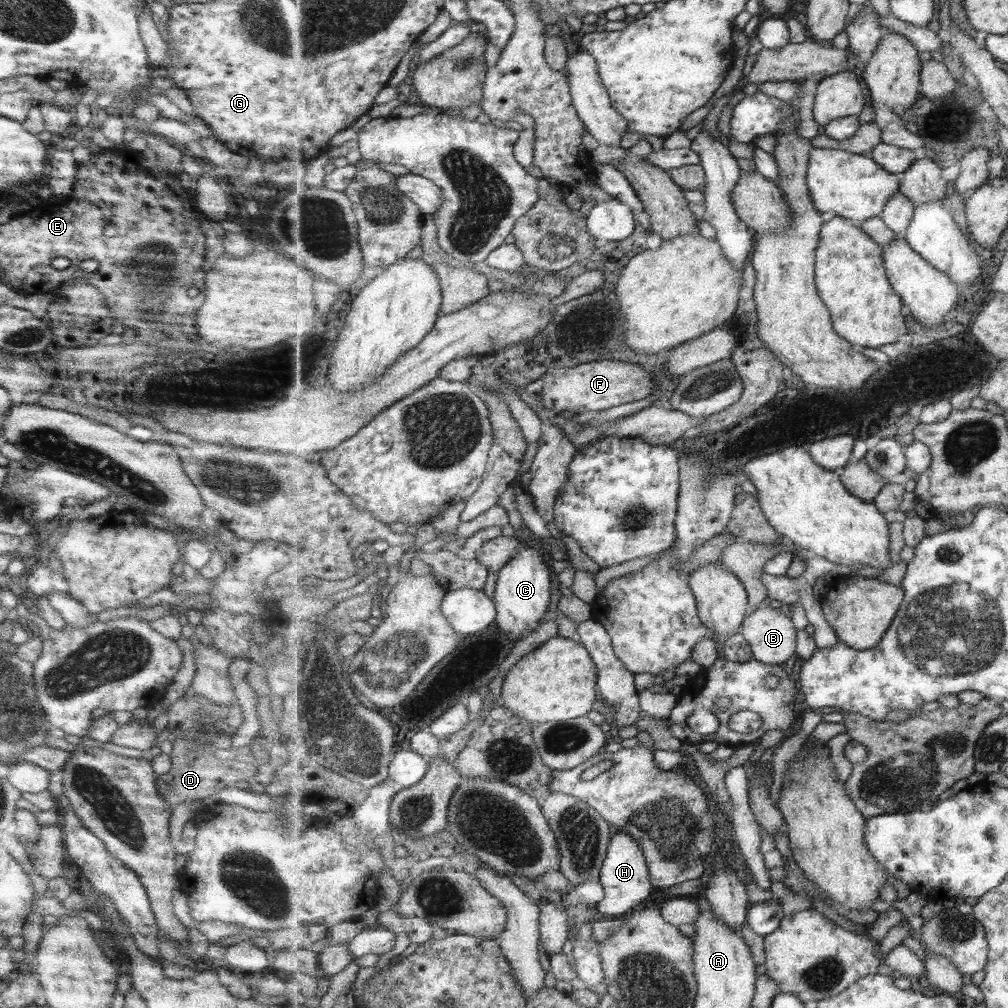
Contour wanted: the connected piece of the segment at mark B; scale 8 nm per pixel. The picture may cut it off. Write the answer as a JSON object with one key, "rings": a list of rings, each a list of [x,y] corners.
{"rings":[[[764,605],[749,613],[741,633],[749,641],[754,658],[768,665],[788,666],[795,653],[797,629],[790,614]]]}

